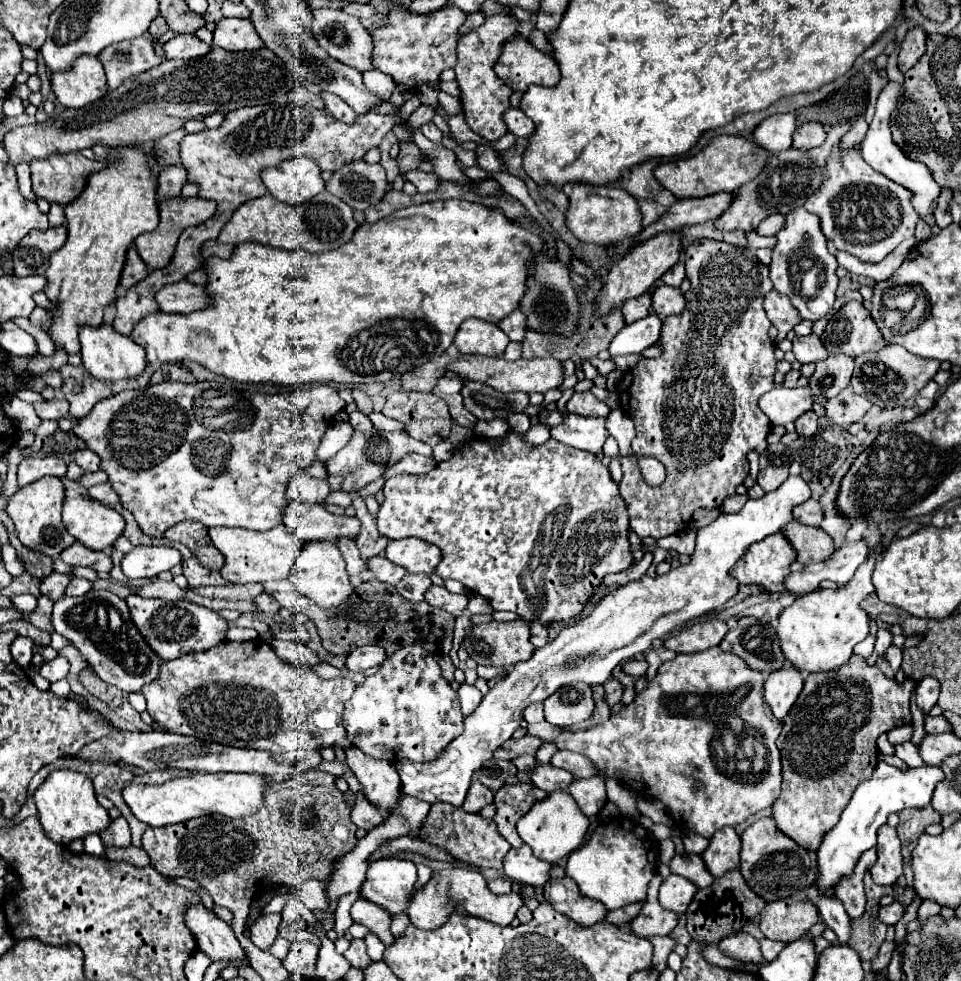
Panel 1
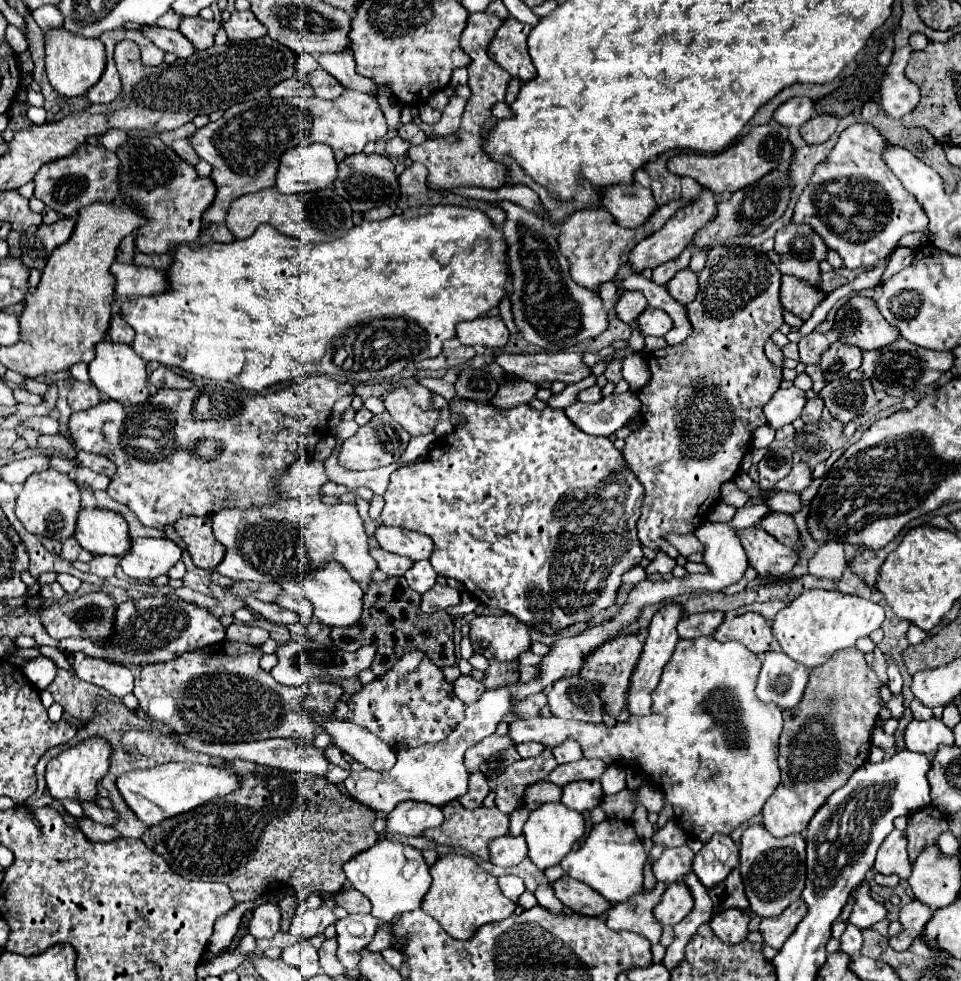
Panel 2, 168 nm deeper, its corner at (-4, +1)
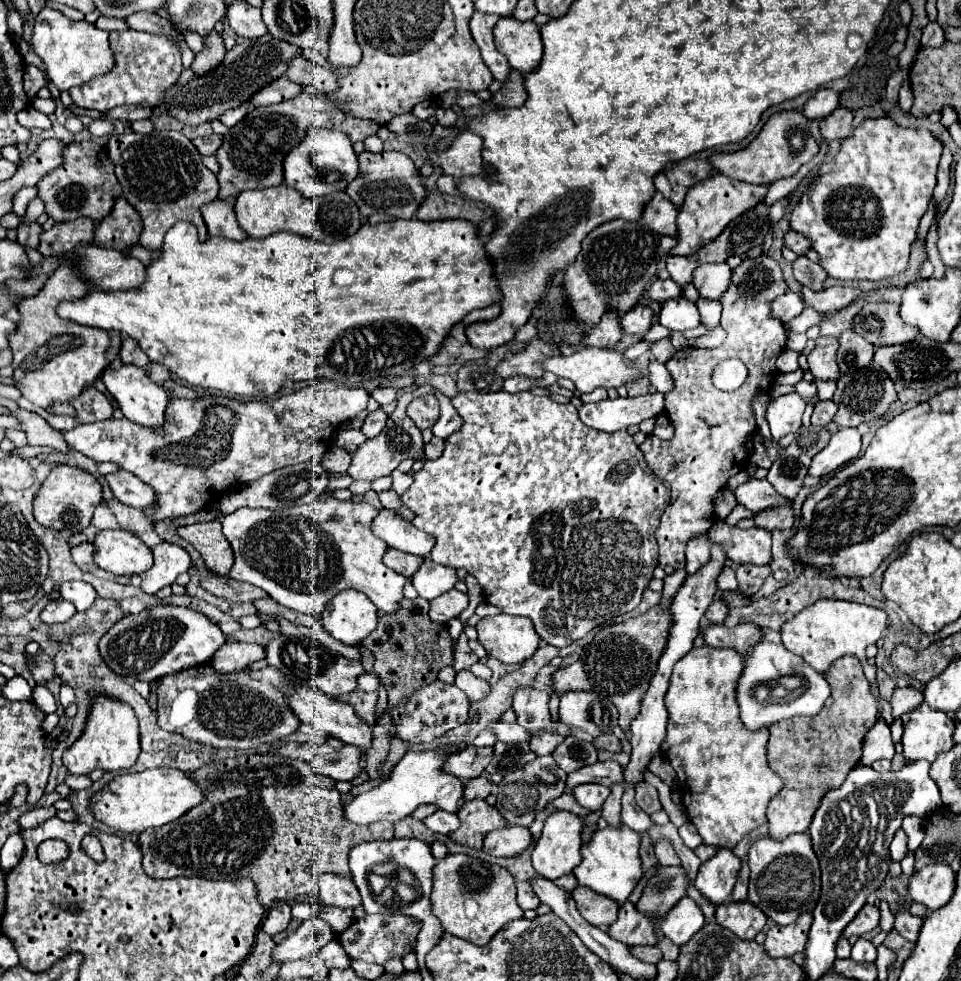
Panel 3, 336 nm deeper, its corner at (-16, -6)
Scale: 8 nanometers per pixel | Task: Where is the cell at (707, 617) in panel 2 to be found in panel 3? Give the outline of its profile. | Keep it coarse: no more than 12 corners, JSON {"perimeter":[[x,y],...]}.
{"perimeter":[[716,599],[706,611],[706,621],[722,625],[728,607]]}

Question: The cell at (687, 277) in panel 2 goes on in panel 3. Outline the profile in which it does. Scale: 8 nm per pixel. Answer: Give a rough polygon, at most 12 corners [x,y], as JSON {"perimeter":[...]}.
{"perimeter":[[726,263],[696,267],[692,283],[702,299],[720,299],[730,285]]}

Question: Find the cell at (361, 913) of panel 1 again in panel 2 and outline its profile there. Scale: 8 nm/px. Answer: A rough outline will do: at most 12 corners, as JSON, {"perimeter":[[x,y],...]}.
{"perimeter":[[354,888],[320,892],[322,898],[334,898],[348,914],[370,912],[370,904]]}

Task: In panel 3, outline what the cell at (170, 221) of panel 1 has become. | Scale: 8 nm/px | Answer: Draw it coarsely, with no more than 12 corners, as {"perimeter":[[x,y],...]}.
{"perimeter":[[178,131],[112,135],[106,149],[142,247],[178,221],[206,233],[216,175]]}

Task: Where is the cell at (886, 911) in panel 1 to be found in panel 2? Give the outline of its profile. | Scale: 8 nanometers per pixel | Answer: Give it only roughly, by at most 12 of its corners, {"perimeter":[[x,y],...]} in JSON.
{"perimeter":[[866,882],[856,890],[848,922],[860,930],[886,916],[886,908],[868,896]]}

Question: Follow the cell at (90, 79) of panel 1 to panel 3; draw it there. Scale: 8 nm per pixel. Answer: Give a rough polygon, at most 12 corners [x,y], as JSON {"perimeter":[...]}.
{"perimeter":[[44,7],[32,43],[60,91],[114,67],[108,31]]}

